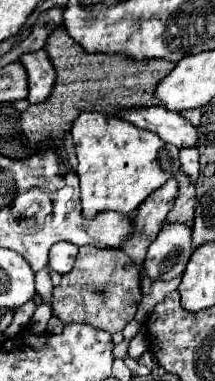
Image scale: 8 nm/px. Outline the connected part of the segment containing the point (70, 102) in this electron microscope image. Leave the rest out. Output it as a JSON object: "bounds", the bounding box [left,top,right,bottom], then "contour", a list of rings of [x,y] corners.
{"bounds":[20,25,174,143],"contour":[[[62,25],[50,33],[46,41],[46,51],[56,69],[56,83],[52,95],[44,103],[30,105],[26,111],[20,113],[22,131],[30,143],[38,143],[44,137],[62,137],[72,127],[74,119],[84,111],[114,115],[114,111],[126,107],[160,105],[154,97],[154,89],[158,81],[174,67],[174,63],[162,59],[136,61],[118,53],[88,53],[68,35]]]}

